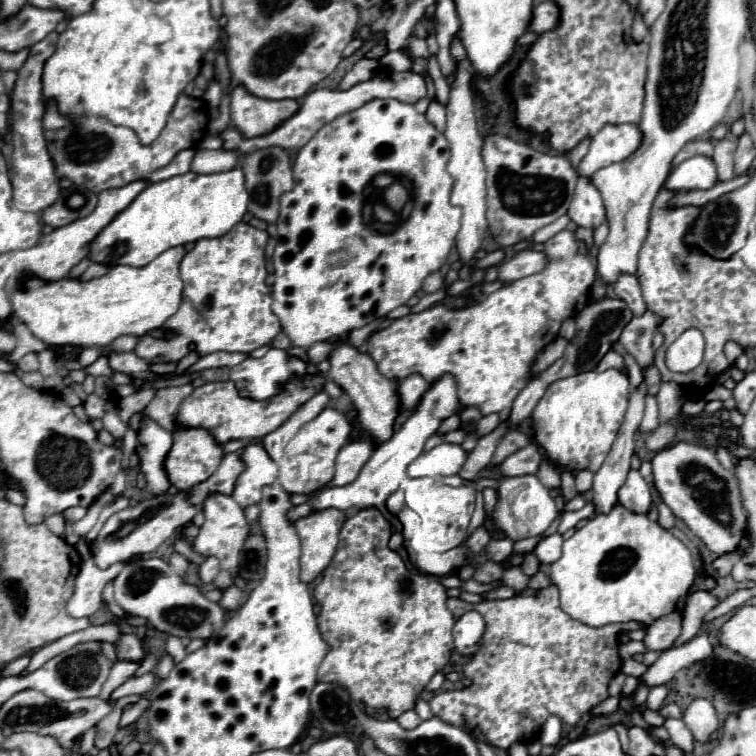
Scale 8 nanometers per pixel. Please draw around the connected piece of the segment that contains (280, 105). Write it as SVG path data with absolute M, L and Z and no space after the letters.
M243 86L231 92L231 124L245 136L265 136L299 110L297 100L265 100L249 94Z

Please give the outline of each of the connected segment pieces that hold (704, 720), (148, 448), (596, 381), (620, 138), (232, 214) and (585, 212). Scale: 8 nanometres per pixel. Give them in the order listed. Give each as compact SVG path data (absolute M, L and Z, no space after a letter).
M703 698L693 700L687 706L687 710L683 714L683 722L691 730L691 734L697 742L707 742L709 736L719 728L719 718L717 718L713 704Z
M143 416L137 430L137 456L139 468L145 476L145 492L151 496L161 496L171 488L165 472L165 458L173 446L173 434L161 428L151 418Z
M593 370L553 382L531 414L535 440L555 464L569 470L587 468L597 472L623 424L629 392L629 378L619 370Z
M607 124L595 138L591 138L589 152L579 162L579 176L591 176L597 168L621 162L629 158L637 144L641 144L641 132L635 124Z
M233 168L229 172L219 174L195 174L187 172L181 176L173 176L169 180L161 180L155 184L149 184L123 212L119 212L91 242L89 248L89 260L105 266L135 266L141 268L155 260L159 254L163 254L169 248L185 246L191 242L197 242L201 238L221 238L225 232L229 232L247 212L249 194L245 192L245 178L241 168Z
M579 178L567 214L577 226L583 228L597 228L605 222L605 206L601 194L589 178Z

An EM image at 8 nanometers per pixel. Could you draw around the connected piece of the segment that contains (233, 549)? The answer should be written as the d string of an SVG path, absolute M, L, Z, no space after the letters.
M225 494L207 496L203 500L203 514L205 514L205 522L199 528L199 536L197 536L195 544L193 544L193 548L199 554L217 556L221 560L221 572L215 578L215 586L225 590L225 588L229 588L233 584L233 578L239 572L239 554L241 554L241 548L243 548L247 536L251 534L251 528L249 528L249 522L245 520L243 508L233 498L229 498Z

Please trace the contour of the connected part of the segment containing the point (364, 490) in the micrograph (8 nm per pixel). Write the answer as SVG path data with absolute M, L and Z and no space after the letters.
M443 376L441 380L437 380L421 398L415 414L401 426L399 432L395 432L387 442L383 442L381 446L377 446L371 454L371 458L365 462L365 466L361 468L359 476L345 486L329 486L323 488L321 492L317 492L315 496L311 496L307 502L289 508L287 512L287 520L293 524L295 520L315 512L315 510L327 510L327 508L337 508L337 510L353 510L353 508L379 508L383 514L389 516L389 510L385 506L385 500L399 488L399 482L405 478L407 466L423 452L423 446L427 442L429 436L433 436L439 430L439 424L449 418L451 414L455 414L459 408L459 400L457 400L457 386L453 376Z

